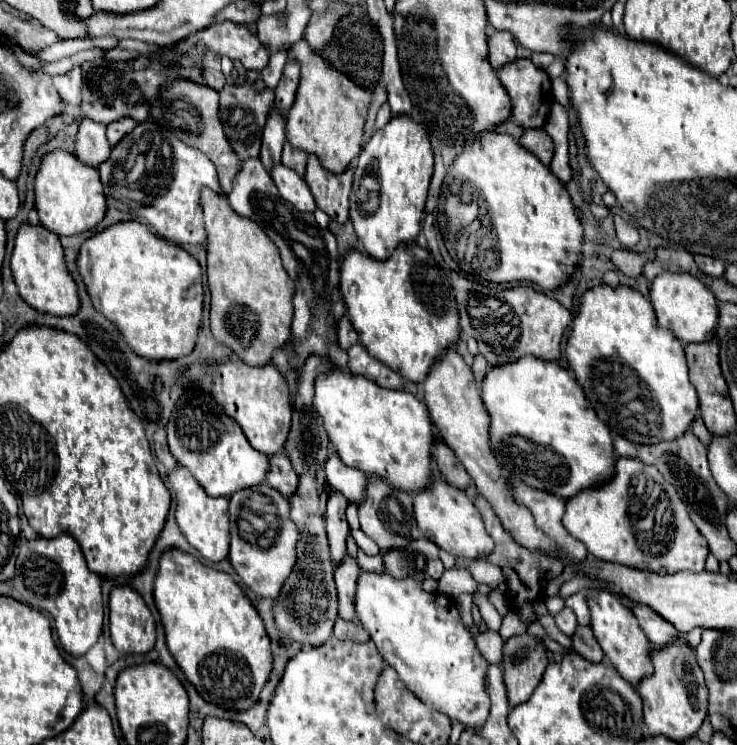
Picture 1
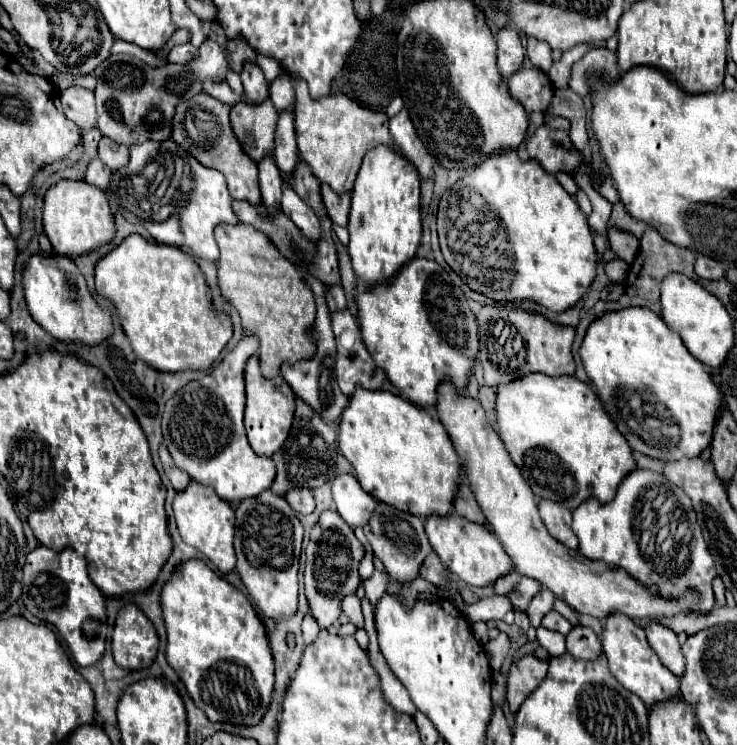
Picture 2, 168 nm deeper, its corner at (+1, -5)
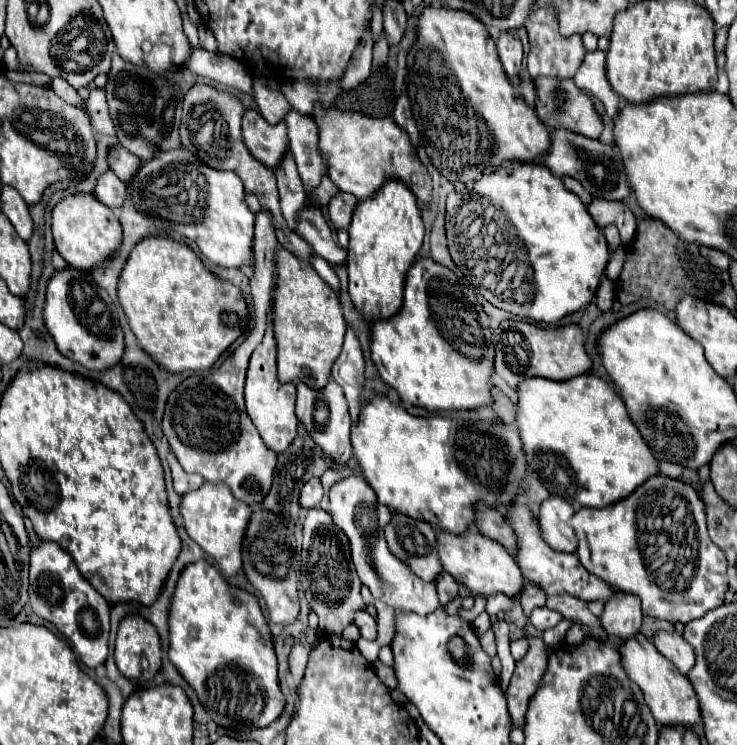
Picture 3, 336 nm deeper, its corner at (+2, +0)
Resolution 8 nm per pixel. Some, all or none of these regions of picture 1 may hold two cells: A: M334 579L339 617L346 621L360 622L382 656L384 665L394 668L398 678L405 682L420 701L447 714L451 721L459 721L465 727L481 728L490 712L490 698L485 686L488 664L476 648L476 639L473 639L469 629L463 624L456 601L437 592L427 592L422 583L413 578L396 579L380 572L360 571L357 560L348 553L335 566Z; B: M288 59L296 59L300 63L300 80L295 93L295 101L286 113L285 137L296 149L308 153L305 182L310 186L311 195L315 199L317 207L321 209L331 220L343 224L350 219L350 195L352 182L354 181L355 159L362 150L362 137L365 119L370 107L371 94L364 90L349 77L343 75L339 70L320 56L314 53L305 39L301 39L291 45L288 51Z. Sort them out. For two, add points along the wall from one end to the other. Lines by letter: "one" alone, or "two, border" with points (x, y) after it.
A: two, border (360, 571), (355, 581), (353, 602), (354, 614), (358, 620)
B: two, border (308, 154), (314, 154), (326, 169), (335, 173), (339, 173), (350, 164), (353, 164)

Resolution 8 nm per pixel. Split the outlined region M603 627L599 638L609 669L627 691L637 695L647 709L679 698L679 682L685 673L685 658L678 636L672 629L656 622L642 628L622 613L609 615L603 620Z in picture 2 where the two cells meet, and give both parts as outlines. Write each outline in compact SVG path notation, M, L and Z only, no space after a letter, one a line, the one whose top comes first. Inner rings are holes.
M617 613L603 620L603 627L604 630L599 638L609 663L609 669L627 691L637 695L647 709L651 709L658 703L670 701L672 698L679 698L680 679L660 661L658 655L648 644L644 629L639 627L636 621L622 613Z
M652 622L644 628L648 644L655 651L660 661L677 678L685 673L685 658L677 634L668 627Z

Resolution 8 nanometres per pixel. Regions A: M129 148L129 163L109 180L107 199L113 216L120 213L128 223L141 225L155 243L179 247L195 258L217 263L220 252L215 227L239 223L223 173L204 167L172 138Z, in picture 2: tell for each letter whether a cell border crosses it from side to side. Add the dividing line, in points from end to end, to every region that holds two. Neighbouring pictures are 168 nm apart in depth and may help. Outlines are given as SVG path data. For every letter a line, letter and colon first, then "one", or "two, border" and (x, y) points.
A: one

